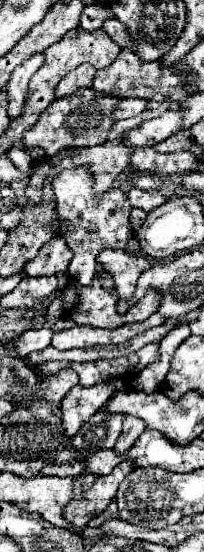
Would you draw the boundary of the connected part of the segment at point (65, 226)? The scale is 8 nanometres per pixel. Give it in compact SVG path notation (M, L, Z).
M77 166L73 170L63 170L51 178L51 188L57 198L57 214L61 222L61 236L73 252L69 264L69 274L77 284L91 284L95 276L95 258L101 250L125 250L131 234L129 198L121 190L107 190L105 194L95 192L95 178L87 166Z

